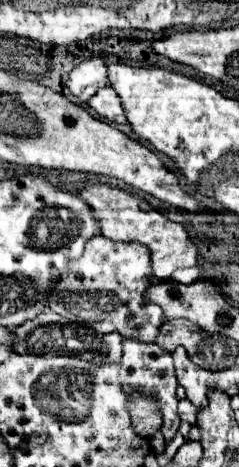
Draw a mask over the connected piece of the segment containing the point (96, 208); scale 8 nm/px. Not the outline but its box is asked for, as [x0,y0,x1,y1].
[78,184,198,280]

